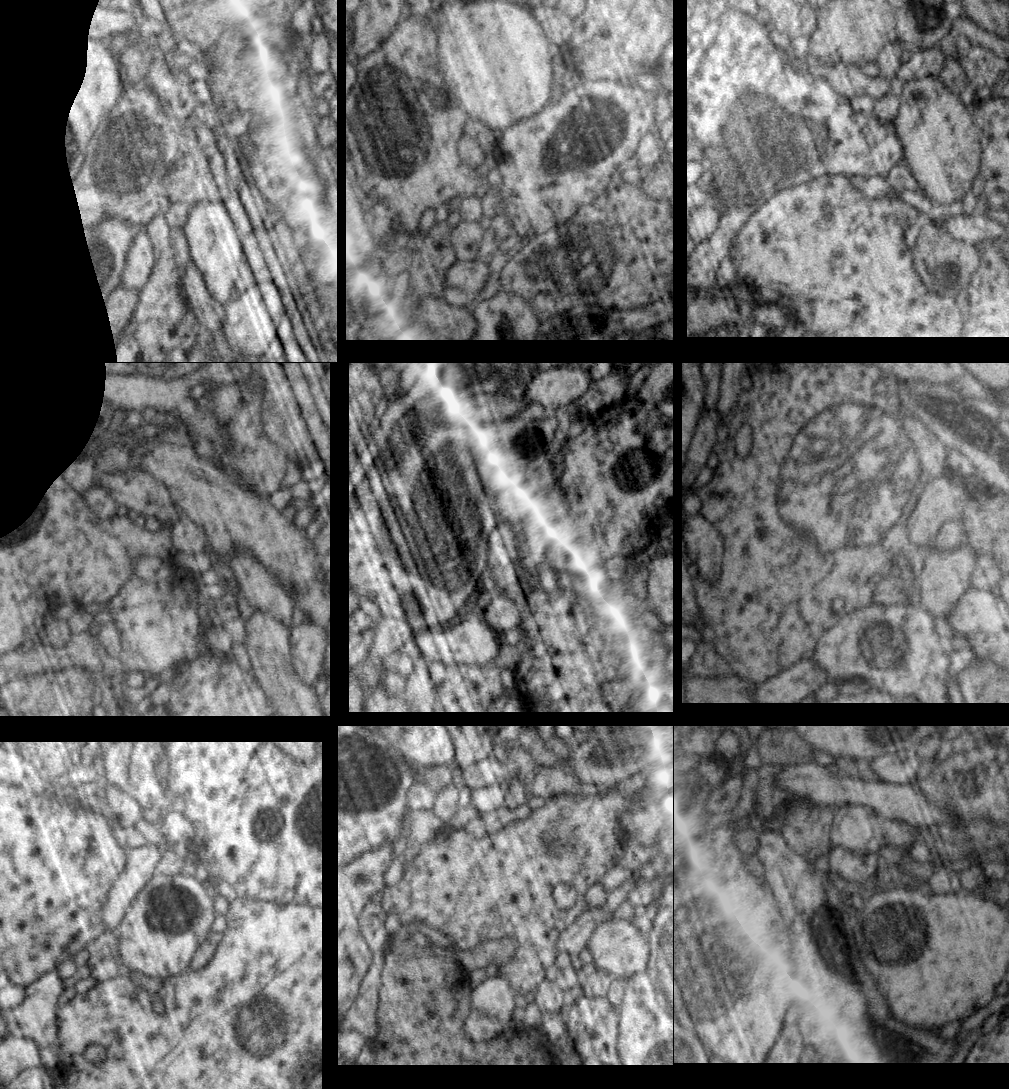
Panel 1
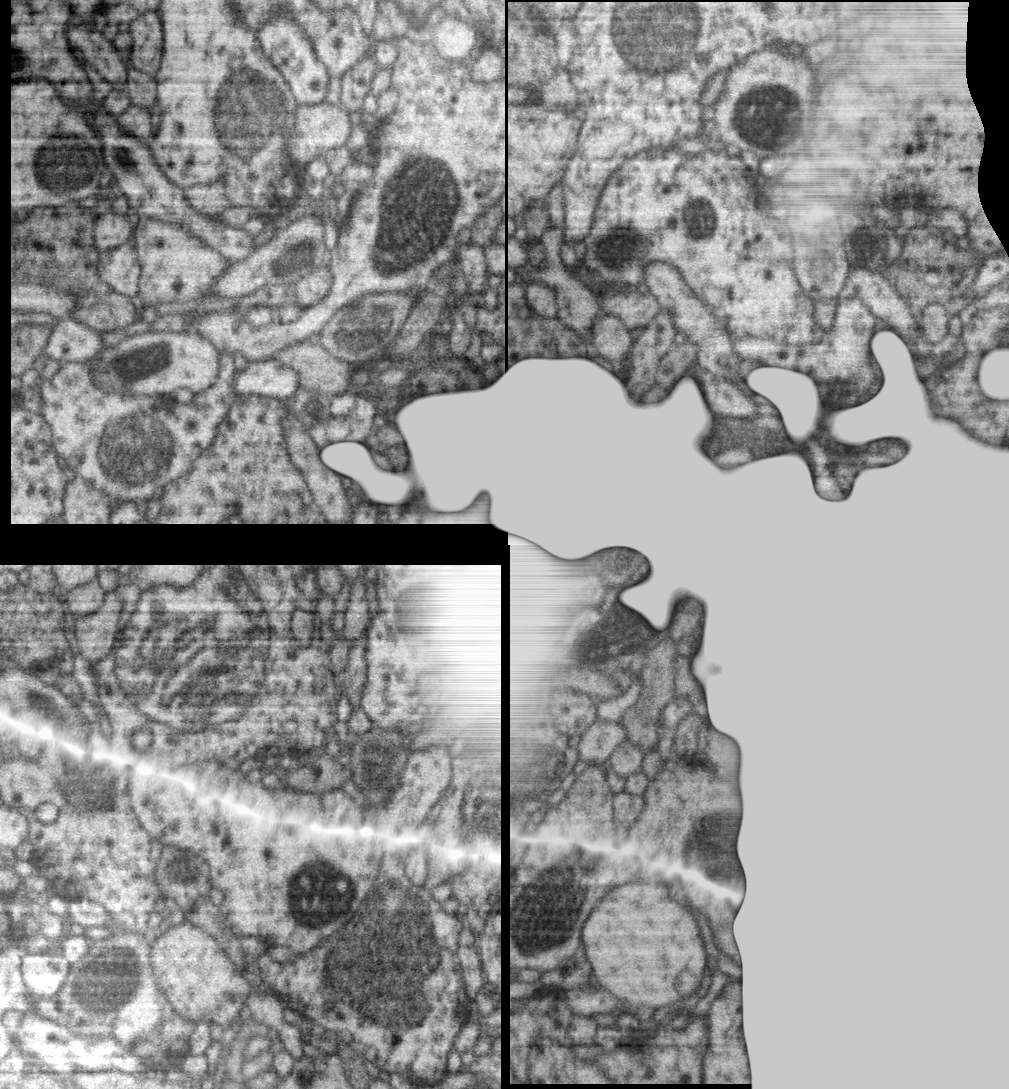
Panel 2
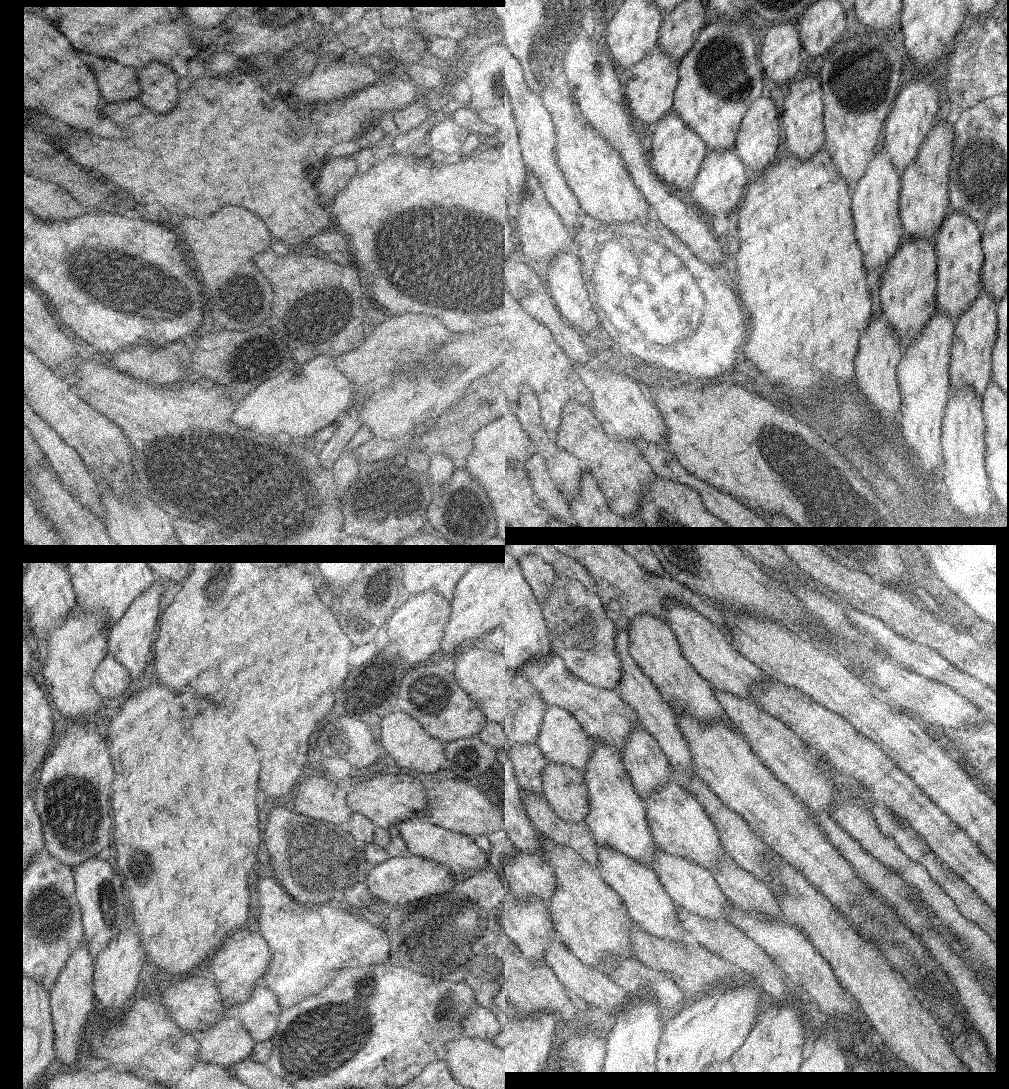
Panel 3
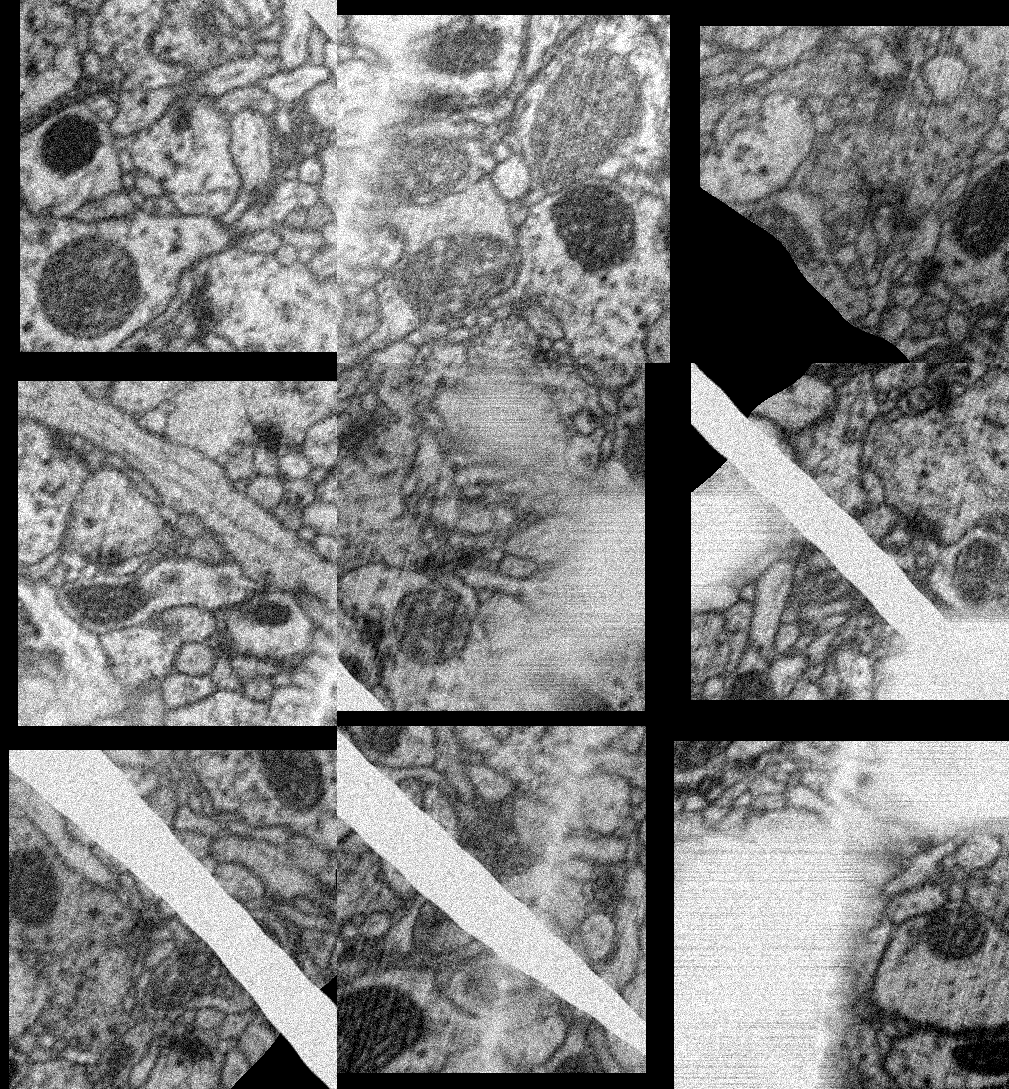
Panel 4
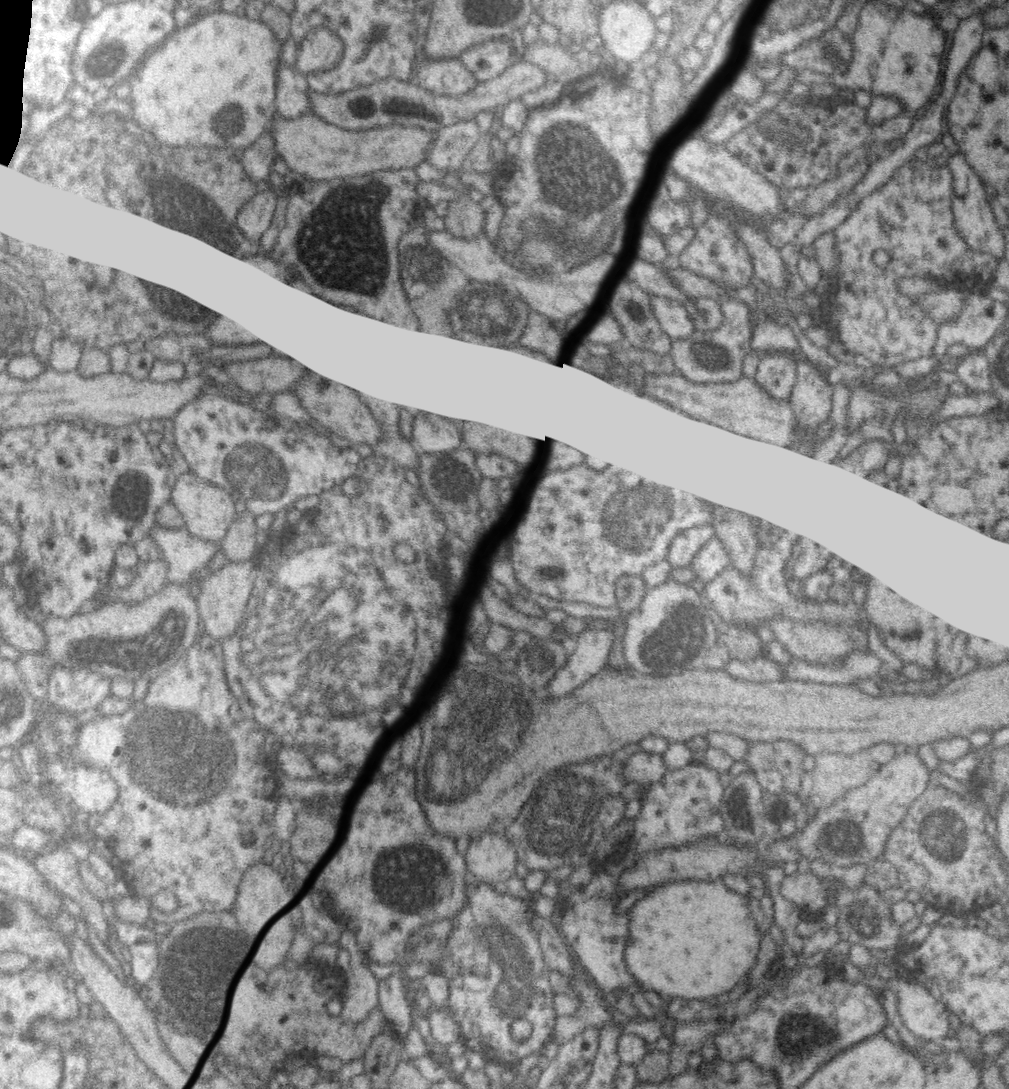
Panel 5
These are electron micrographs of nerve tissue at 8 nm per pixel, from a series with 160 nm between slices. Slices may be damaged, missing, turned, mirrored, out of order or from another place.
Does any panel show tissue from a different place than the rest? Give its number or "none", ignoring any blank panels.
3

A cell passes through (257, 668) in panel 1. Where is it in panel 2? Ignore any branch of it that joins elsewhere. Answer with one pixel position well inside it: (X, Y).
(715, 354)

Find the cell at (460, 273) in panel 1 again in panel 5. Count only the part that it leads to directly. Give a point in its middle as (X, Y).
(646, 768)

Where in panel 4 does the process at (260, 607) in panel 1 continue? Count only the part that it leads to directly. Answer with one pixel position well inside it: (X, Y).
(296, 21)

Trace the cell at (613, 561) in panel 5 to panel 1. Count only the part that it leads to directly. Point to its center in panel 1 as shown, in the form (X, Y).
(620, 473)

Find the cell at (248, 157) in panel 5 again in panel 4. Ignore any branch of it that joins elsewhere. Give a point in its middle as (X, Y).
(928, 896)

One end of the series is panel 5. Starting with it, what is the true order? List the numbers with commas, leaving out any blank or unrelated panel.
5, 4, 2, 1

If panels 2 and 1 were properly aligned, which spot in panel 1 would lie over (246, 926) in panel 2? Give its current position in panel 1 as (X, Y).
(882, 204)

